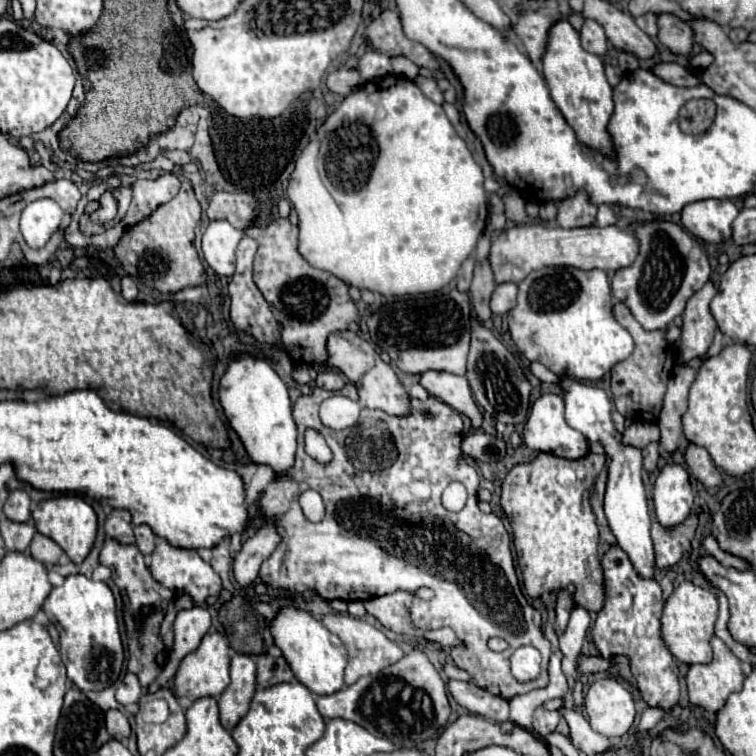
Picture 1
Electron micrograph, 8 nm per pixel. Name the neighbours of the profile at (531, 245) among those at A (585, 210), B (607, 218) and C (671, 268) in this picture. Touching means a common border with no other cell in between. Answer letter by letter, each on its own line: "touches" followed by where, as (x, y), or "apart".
A: touches (575, 227)
B: touches (604, 226)
C: touches (637, 253)

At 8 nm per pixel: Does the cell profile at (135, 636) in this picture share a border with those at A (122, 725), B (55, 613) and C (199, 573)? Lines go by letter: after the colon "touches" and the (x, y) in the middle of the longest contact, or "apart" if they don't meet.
A: apart
B: touches (125, 648)
C: touches (161, 583)

